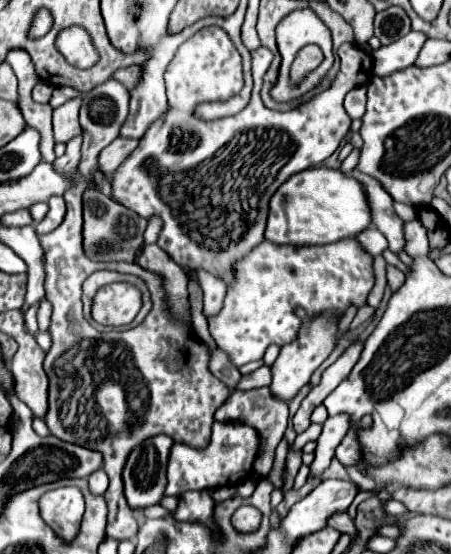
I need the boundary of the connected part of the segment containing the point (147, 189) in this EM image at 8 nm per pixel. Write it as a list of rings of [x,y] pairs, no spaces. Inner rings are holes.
[[[215,25],[199,29],[177,49],[175,57],[165,71],[170,110],[160,123],[155,121],[153,125],[149,125],[135,151],[109,175],[113,199],[145,219],[159,217],[163,221],[157,245],[163,251],[167,251],[167,255],[171,255],[171,259],[177,261],[177,265],[187,265],[191,269],[205,269],[221,277],[225,283],[231,283],[233,261],[245,257],[255,245],[259,245],[265,239],[263,233],[269,213],[269,199],[277,191],[277,187],[285,183],[291,175],[311,169],[321,161],[325,161],[327,157],[331,157],[337,151],[341,139],[349,131],[351,119],[347,119],[347,113],[343,109],[343,99],[351,89],[359,85],[367,85],[371,81],[373,69],[371,69],[371,57],[359,45],[343,43],[339,57],[341,57],[339,75],[327,91],[315,95],[311,101],[303,103],[295,111],[279,113],[267,109],[260,95],[263,77],[273,59],[272,52],[261,46],[257,51],[251,51],[254,86],[249,105],[237,115],[213,119],[207,123],[196,123],[196,119],[190,115],[190,109],[195,113],[195,107],[199,103],[227,101],[243,87],[241,55],[237,53],[227,33]]]

